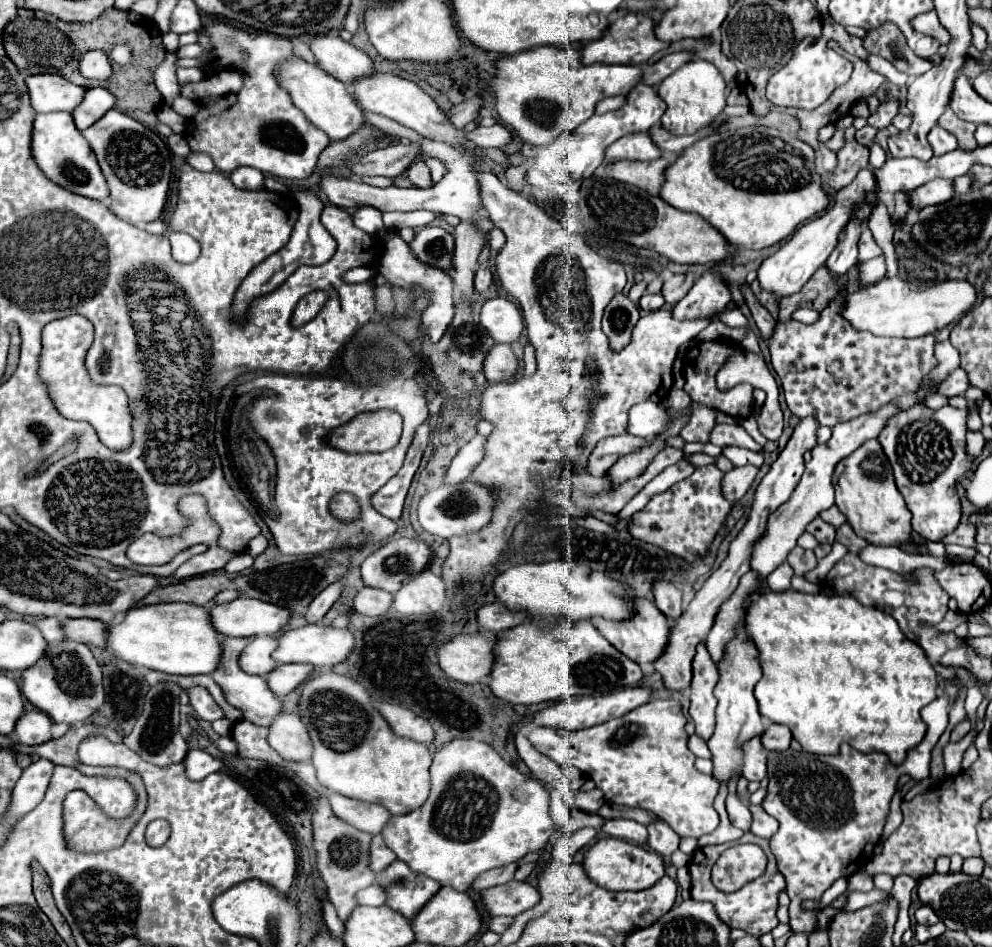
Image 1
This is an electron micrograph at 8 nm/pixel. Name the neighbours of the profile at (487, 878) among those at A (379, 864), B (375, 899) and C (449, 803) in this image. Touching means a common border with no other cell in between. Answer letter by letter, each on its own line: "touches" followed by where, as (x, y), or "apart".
A: apart
B: apart
C: touches (493, 868)

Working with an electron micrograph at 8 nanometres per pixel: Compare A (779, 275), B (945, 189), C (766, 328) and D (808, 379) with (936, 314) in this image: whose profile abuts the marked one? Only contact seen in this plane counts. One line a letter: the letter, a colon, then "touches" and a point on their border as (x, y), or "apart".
A: apart
B: apart
C: apart
D: touches (872, 332)

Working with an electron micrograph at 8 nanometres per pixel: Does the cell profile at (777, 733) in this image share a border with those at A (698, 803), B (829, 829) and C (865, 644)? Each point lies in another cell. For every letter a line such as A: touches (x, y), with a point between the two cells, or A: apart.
A: apart
B: touches (778, 750)
C: touches (782, 725)

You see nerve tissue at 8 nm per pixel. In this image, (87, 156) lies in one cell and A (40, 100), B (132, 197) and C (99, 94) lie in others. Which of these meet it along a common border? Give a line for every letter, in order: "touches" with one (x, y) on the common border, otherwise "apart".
A: touches (53, 111)
B: touches (96, 159)
C: touches (75, 123)

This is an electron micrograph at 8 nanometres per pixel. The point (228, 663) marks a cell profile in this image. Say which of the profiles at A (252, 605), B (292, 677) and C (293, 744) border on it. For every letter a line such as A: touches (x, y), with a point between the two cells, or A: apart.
A: touches (236, 636)
B: touches (269, 688)
C: touches (274, 718)

